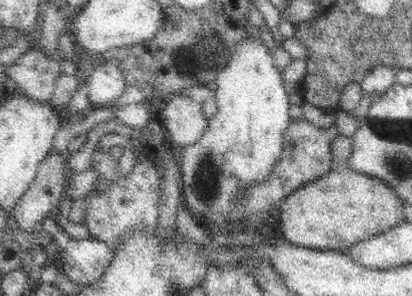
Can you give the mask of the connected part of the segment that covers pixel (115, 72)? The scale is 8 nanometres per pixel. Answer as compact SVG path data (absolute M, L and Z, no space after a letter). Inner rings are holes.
M112 60L106 65L95 66L86 87L89 110L103 107L114 109L118 105L118 98L126 88L125 79L121 69L117 67L117 61Z

